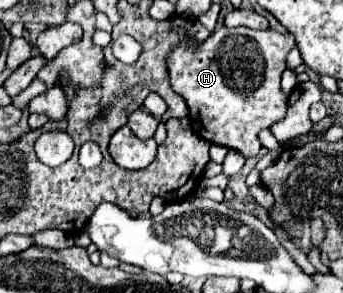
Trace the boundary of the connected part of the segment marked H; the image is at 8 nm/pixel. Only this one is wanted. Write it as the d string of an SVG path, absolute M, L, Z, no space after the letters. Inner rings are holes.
M245 26L217 28L199 48L183 42L167 56L171 86L189 106L193 132L241 152L245 158L261 150L259 132L271 128L287 112L287 94L281 90L285 58L295 48L291 32L253 30Z

